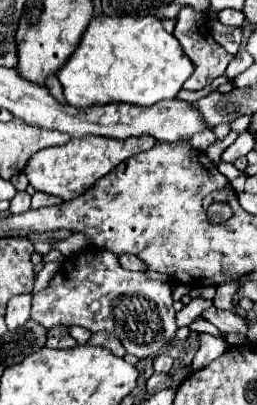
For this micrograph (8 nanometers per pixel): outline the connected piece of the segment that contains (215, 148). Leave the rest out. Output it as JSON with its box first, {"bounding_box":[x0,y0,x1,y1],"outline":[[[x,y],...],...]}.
{"bounding_box":[205,130,237,164],"outline":[[[231,130],[230,133],[222,141],[215,141],[206,149],[205,153],[207,157],[213,163],[218,164],[221,160],[221,155],[224,150],[230,146],[237,139],[237,137],[237,133]]]}

